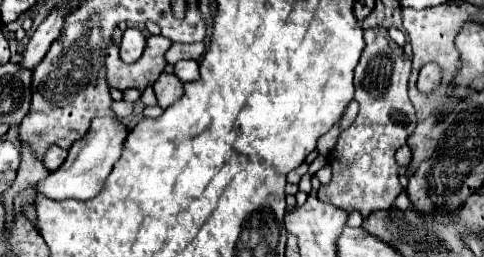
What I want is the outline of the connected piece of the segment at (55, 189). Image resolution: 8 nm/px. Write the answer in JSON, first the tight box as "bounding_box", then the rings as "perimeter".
{"bounding_box":[37,117,127,199],"perimeter":[[[113,117],[93,119],[89,135],[85,135],[85,139],[81,139],[81,143],[73,143],[73,147],[69,149],[67,161],[55,173],[51,173],[47,179],[39,181],[37,191],[49,195],[51,199],[67,199],[67,197],[91,199],[93,195],[97,195],[97,191],[101,191],[113,165],[119,161],[125,139],[127,139],[127,127],[119,119],[113,119]]]}

